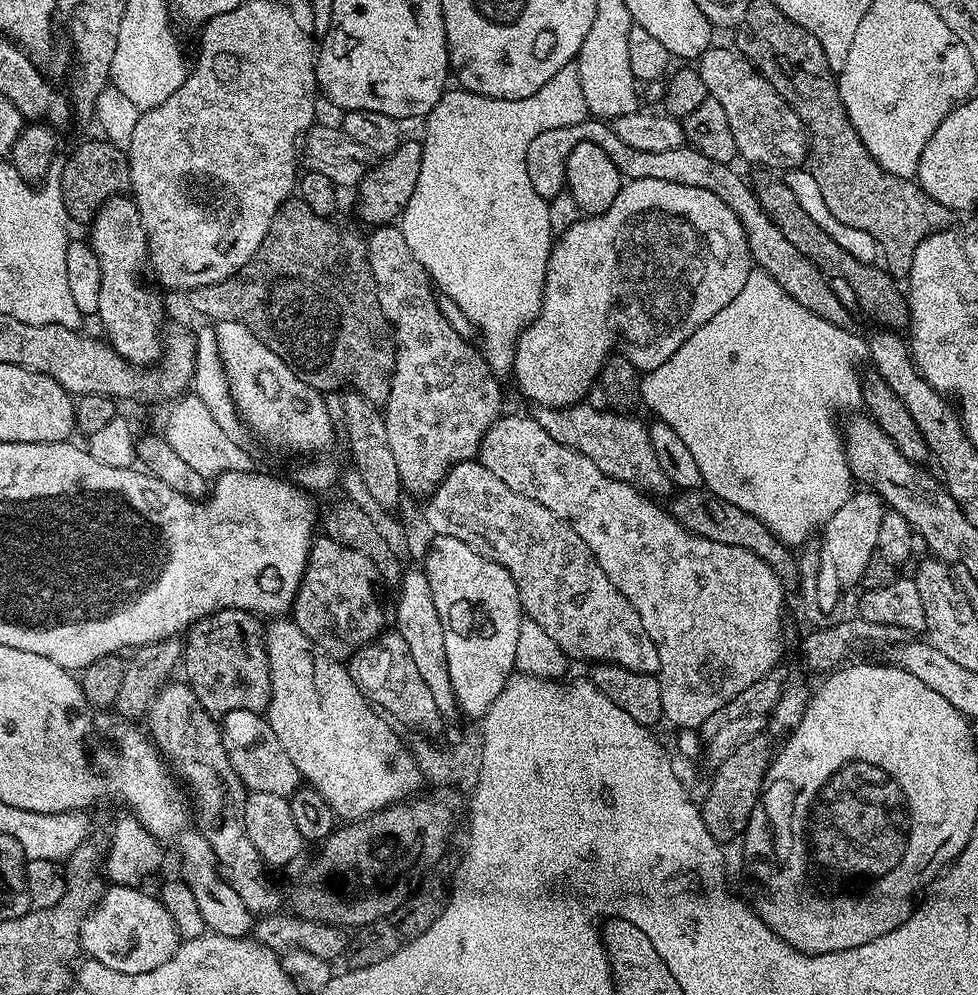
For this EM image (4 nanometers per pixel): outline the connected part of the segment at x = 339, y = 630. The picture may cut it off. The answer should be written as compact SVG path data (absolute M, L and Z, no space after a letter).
M325 534L317 535L312 541L312 549L308 551L308 565L300 579L296 601L290 609L291 619L296 621L296 625L316 643L325 656L341 662L347 661L363 644L369 644L385 631L384 612L376 601L376 582L378 584L377 568L366 554L342 546Z

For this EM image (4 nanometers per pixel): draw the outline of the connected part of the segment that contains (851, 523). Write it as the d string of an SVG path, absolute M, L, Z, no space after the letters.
M856 490L853 491L852 497L828 520L827 524L823 525L824 537L818 545L820 563L827 571L828 568L832 571L832 576L838 583L859 585L868 560L876 552L878 526L882 526L884 514L882 501L875 492Z

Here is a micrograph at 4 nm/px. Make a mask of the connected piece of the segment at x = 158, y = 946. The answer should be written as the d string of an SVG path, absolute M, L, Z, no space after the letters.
M136 886L109 887L80 926L80 947L91 959L131 976L162 966L175 954L182 940L159 899L140 890Z

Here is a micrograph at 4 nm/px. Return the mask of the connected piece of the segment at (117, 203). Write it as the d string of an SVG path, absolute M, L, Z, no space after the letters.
M128 194L111 196L96 212L90 231L90 243L94 254L98 254L98 266L102 270L96 316L104 327L103 335L110 341L112 349L129 364L151 366L160 359L160 327L166 323L166 311L161 293L151 292L140 273L148 264L148 231L144 229L135 199Z

